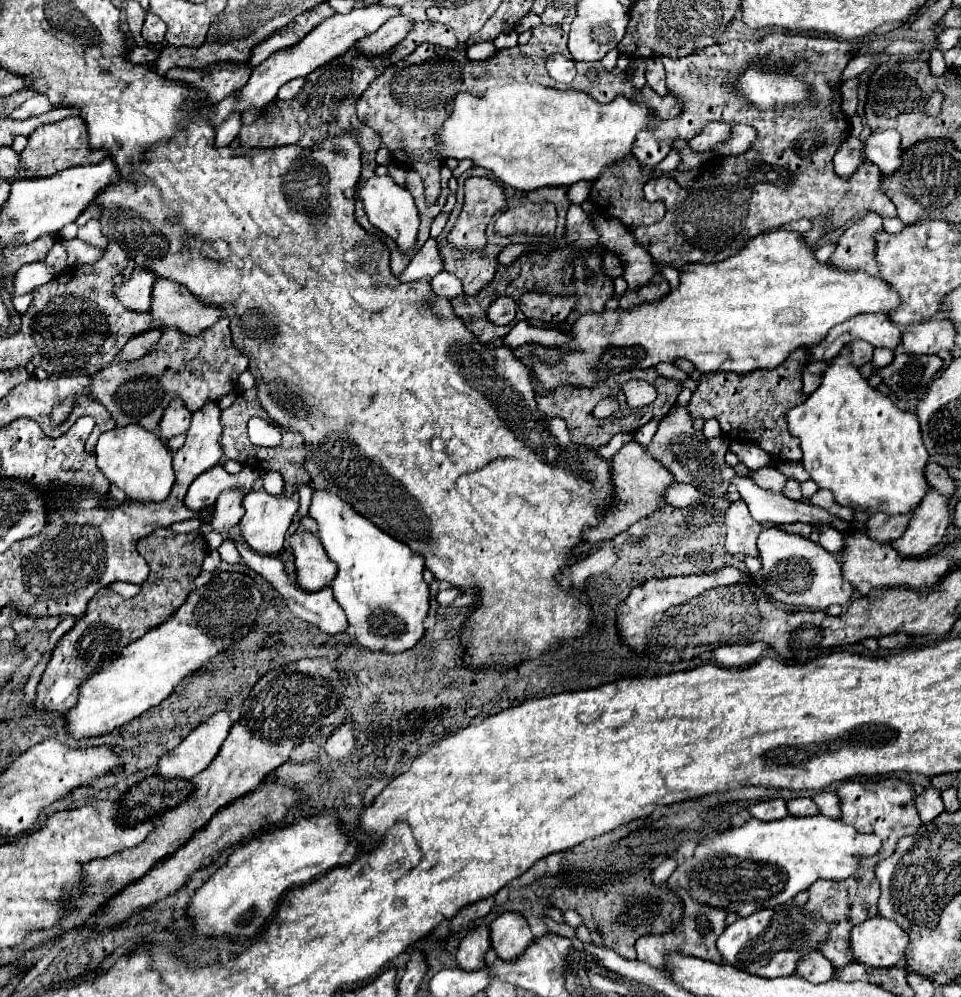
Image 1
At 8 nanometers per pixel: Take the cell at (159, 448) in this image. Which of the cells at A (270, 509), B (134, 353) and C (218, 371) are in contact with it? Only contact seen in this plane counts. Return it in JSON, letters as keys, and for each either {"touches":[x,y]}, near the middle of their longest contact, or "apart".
{"A":"apart","B":"apart","C":{"touches":[138,425]}}

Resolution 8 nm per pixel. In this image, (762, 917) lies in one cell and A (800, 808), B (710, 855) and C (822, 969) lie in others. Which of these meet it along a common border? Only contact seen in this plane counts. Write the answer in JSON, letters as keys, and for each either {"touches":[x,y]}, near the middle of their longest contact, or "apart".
{"A":"apart","B":{"touches":[766,907]},"C":{"touches":[805,956]}}

